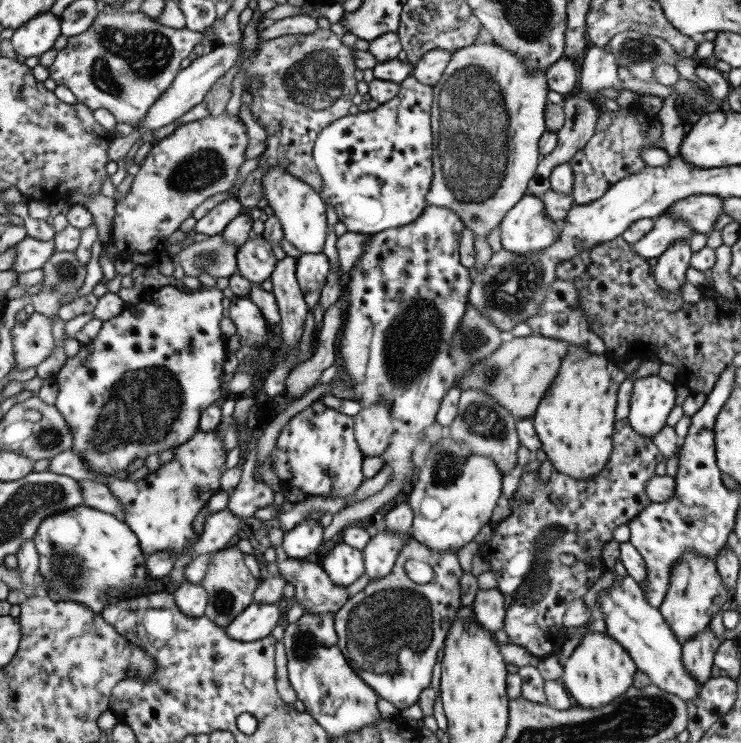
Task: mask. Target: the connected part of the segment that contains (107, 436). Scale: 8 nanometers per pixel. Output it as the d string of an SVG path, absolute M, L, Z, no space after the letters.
M164 285L157 289L144 290L138 302L135 304L124 302L121 312L109 320L102 321L99 332L84 346L80 346L78 353L67 357L65 364L57 374L53 376L53 381L57 385L57 399L55 401L56 410L64 419L72 435L71 451L89 466L91 472L99 476L109 476L125 470L135 459L145 459L151 454L157 454L164 450L177 449L183 445L193 434L198 432L199 418L203 410L212 406L219 400L222 391L223 363L225 362L226 342L225 336L219 330L219 321L223 316L221 300L227 292L221 292L221 287L211 286L187 291L178 285Z

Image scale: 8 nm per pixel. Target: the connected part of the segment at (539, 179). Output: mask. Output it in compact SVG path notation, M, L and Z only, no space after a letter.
M574 92L563 96L563 106L561 109L563 109L563 124L559 130L555 131L555 148L553 148L549 154L541 156L539 164L536 166L534 178L531 178L531 181L528 182L526 194L531 196L540 197L543 192L549 189L551 170L553 170L557 164L568 162L575 152L577 152L577 150L581 150L581 148L585 146L587 140L593 136L595 128L595 124L593 122L595 122L599 112L593 107L591 100L585 99L583 96Z

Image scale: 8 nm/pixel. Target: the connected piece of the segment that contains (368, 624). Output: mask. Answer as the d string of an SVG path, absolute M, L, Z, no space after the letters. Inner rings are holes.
M409 537L407 543L401 547L391 572L385 574L383 578L367 582L361 591L347 598L339 610L334 612L333 626L337 635L336 645L343 654L345 662L377 694L378 698L391 702L399 710L415 704L419 692L429 686L431 668L437 662L436 654L439 649L442 649L443 639L447 634L446 629L451 621L456 618L457 610L462 607L461 601L459 601L459 576L461 572L455 551L445 552L445 550L441 550L441 552L435 552L435 550L429 550L421 542ZM407 558L420 559L429 564L433 571L432 579L425 584L416 584L407 578L403 570Z

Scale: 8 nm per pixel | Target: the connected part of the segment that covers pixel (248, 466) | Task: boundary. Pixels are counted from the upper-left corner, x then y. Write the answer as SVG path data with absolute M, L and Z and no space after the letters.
M256 446L249 452L241 467L241 476L229 493L224 509L228 509L236 518L246 519L255 513L256 509L269 507L273 502L273 490L269 485L255 481L252 477L252 465L255 460Z

